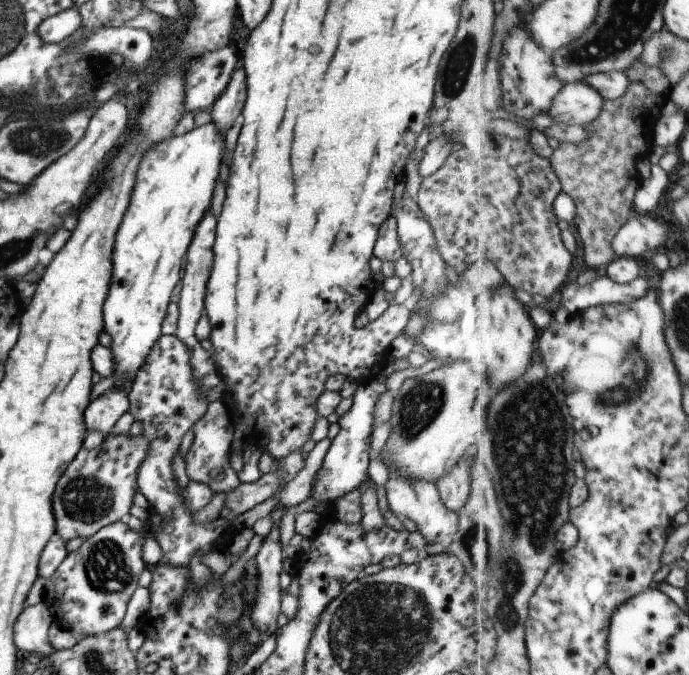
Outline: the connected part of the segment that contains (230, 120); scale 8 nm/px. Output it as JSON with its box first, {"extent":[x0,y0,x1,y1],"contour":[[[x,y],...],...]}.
{"extent":[210,68,246,134],"contour":[[[236,68],[226,90],[210,110],[211,122],[216,124],[216,128],[222,134],[226,134],[234,124],[234,120],[240,116],[244,98],[246,98],[246,76],[244,76],[242,68]]]}

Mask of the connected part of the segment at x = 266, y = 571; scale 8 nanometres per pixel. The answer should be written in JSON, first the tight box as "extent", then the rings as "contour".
{"extent":[252,504,290,639],"contour":[[[277,504],[276,508],[271,512],[270,518],[274,522],[272,530],[266,534],[262,546],[254,560],[257,564],[257,586],[255,590],[256,600],[252,606],[252,624],[258,628],[258,632],[262,634],[262,639],[267,638],[270,634],[274,633],[278,628],[276,620],[281,612],[281,598],[280,592],[280,574],[283,571],[283,555],[280,542],[280,524],[284,510],[290,509],[283,504]]]}

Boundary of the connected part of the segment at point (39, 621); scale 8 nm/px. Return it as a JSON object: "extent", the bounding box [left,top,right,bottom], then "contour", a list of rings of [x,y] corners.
{"extent":[14,600,55,657],"contour":[[[47,600],[24,607],[24,612],[14,624],[14,644],[18,650],[42,657],[54,654],[55,650],[48,636],[48,630],[54,621],[49,607]]]}

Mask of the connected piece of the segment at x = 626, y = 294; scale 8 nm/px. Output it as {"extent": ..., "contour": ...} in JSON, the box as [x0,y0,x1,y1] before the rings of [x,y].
{"extent":[562,274,650,316],"contour":[[[607,274],[585,286],[572,280],[563,290],[562,302],[571,315],[575,316],[601,304],[631,305],[648,296],[648,292],[650,292],[650,280],[643,274],[634,282],[625,285],[612,280]]]}

